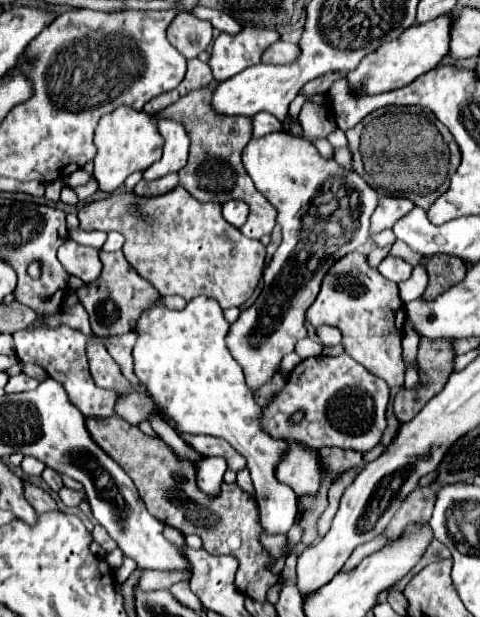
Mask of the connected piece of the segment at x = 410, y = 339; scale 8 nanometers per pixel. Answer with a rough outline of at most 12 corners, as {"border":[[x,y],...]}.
{"border":[[406,323],[402,349],[404,361],[416,363],[418,339],[412,325]]}

